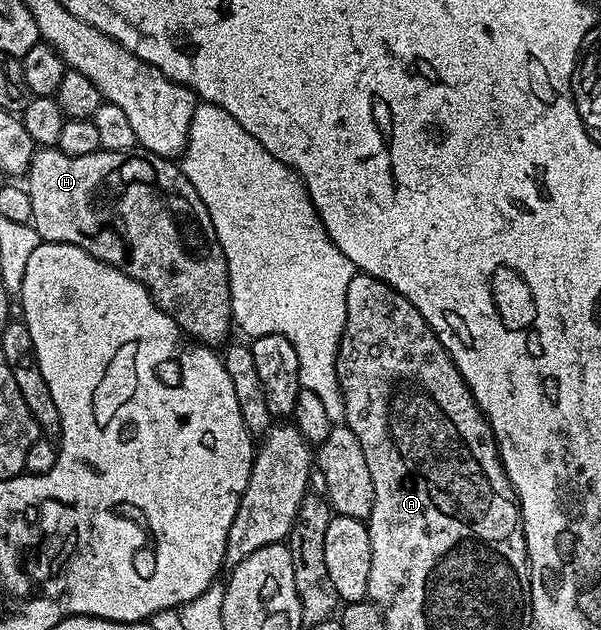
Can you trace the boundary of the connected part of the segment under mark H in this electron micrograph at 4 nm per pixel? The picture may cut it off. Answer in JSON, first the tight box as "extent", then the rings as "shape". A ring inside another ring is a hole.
{"extent":[26,147,233,345],"shape":[[[46,147],[37,150],[32,156],[30,165],[26,172],[26,188],[30,197],[33,215],[31,224],[36,228],[41,240],[45,243],[69,243],[94,257],[98,257],[103,263],[111,267],[118,267],[138,281],[146,290],[152,293],[154,302],[173,319],[184,334],[195,339],[196,342],[205,345],[223,344],[229,338],[228,327],[233,326],[232,322],[232,298],[230,297],[230,281],[228,280],[228,266],[226,257],[222,253],[222,245],[218,241],[218,233],[214,233],[214,221],[210,221],[210,213],[206,205],[202,205],[202,197],[198,197],[198,189],[190,185],[184,172],[171,159],[164,159],[161,155],[155,155],[143,149],[130,151],[95,151],[86,153],[86,157],[66,157],[56,147]]]}

